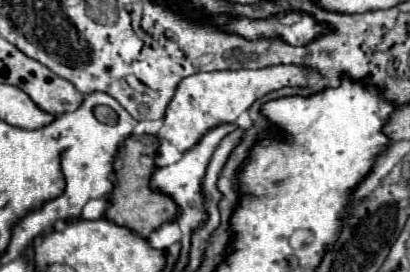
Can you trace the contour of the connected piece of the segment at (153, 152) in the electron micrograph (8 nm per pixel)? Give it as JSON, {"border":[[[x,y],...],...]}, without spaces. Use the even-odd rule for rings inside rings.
{"border":[[[130,136],[126,140],[124,150],[120,154],[122,168],[116,172],[116,188],[110,194],[112,206],[106,214],[108,220],[116,222],[118,226],[130,228],[144,238],[148,238],[156,228],[160,228],[162,224],[178,216],[176,202],[168,194],[150,188],[150,178],[152,178],[152,172],[156,170],[154,160],[158,156],[158,146],[160,146],[158,136]]]}

